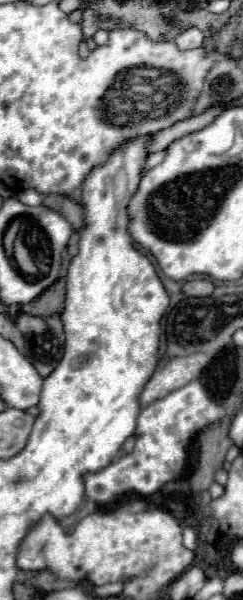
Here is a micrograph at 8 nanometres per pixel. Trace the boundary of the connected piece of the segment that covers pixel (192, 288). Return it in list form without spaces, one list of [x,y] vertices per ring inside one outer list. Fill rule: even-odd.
[[[191,279],[191,281],[185,281],[183,285],[183,295],[195,295],[195,297],[207,297],[213,293],[213,283],[207,281],[207,279]]]

